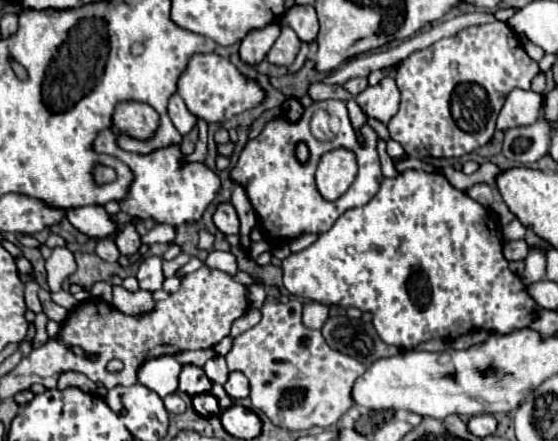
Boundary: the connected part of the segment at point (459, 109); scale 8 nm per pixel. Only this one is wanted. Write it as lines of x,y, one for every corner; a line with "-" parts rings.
494,21
488,25
474,25
462,29
454,37
440,39
434,47
416,51
406,57
406,63
400,63
396,69
396,85
402,93
400,111
390,119
388,131
394,141
398,141
408,157
462,157
472,153
474,149
486,145
494,135
496,117
504,105
506,95
516,87
530,89
534,75
538,75
540,67
536,61
528,57
518,35
506,27
502,21

